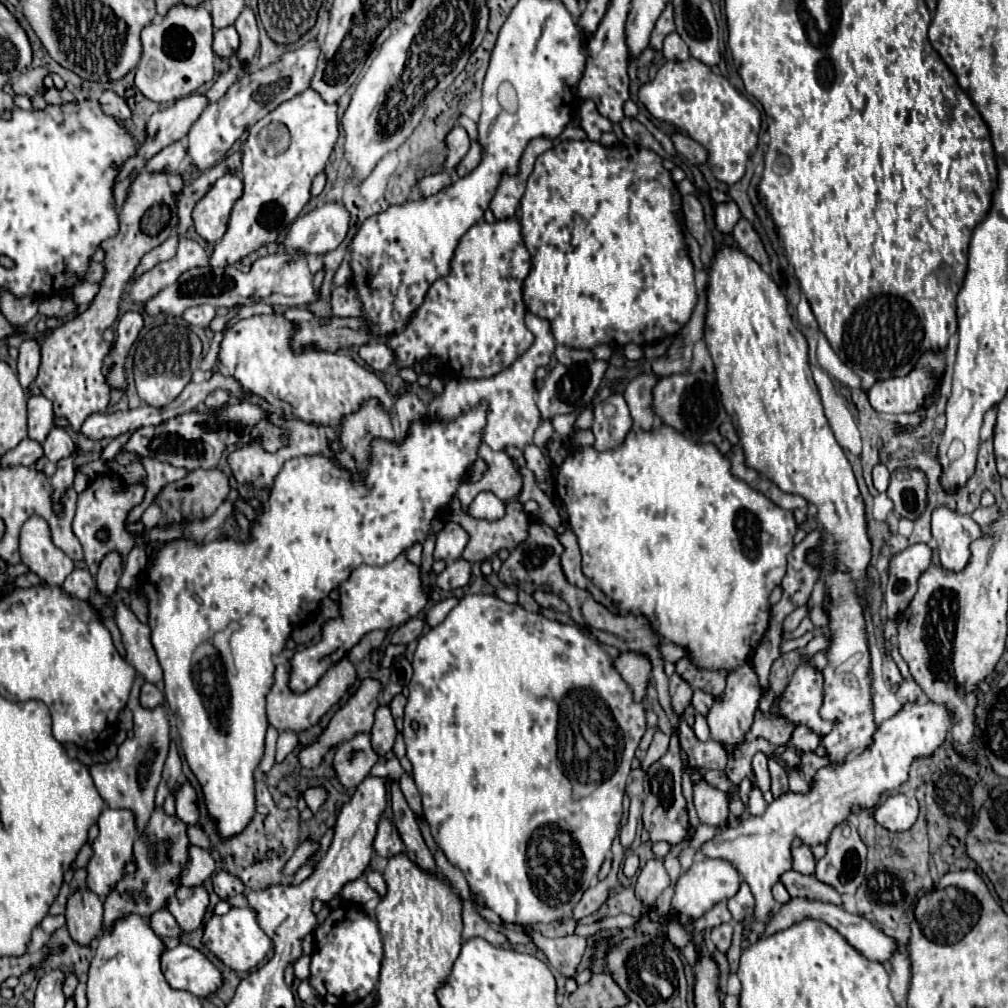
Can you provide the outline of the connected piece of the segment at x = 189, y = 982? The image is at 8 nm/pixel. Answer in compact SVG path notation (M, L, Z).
M185 943L163 951L161 971L173 989L189 991L199 999L217 991L223 983L217 967L205 955Z

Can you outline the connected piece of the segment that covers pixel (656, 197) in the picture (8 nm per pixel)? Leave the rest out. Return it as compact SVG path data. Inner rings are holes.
M589 139L559 143L557 147L553 147L553 151L547 151L537 157L535 169L529 175L527 191L521 199L519 211L521 211L525 245L531 253L531 271L523 283L525 307L533 315L539 315L551 323L551 331L557 343L565 347L577 347L577 349L589 349L589 351L595 349L597 343L607 343L615 347L635 343L643 347L677 333L683 325L689 323L693 307L697 303L697 289L693 281L693 263L689 257L689 247L685 243L683 227L677 219L681 217L681 195L675 189L675 181L671 179L671 173L663 167L663 159L655 151L639 145L629 145L623 141L613 147L603 147L601 143L589 141Z

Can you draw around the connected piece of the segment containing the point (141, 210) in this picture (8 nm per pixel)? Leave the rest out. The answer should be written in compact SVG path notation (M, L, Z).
M145 169L137 173L137 179L133 179L127 199L119 213L119 233L101 243L101 249L105 251L103 259L105 275L103 281L99 283L99 293L93 297L93 301L83 313L75 315L73 319L67 319L63 325L55 327L47 339L43 339L41 365L35 385L41 389L41 395L45 395L53 403L55 417L65 417L75 433L79 433L81 423L91 413L101 413L109 405L111 389L105 385L101 365L111 345L103 341L103 331L111 327L111 323L115 321L121 293L125 291L129 279L133 277L133 271L139 265L141 257L159 245L159 239L141 233L141 217L153 205L175 205L175 199L181 193L181 189L183 179L179 175L171 173L155 175Z

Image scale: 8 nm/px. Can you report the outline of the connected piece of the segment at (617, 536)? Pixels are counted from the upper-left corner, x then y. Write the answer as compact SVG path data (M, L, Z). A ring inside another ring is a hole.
M661 425L659 431L635 429L627 435L619 449L611 451L597 451L595 447L567 447L567 459L563 459L563 463L559 463L553 471L555 491L559 491L561 501L567 505L569 525L579 541L583 557L581 569L585 571L587 579L591 579L607 597L611 597L619 605L621 611L647 617L649 625L653 627L653 631L657 631L657 635L661 635L665 641L671 641L687 649L689 659L693 659L693 663L697 663L697 667L701 669L733 671L755 655L755 649L769 627L769 595L777 585L781 585L781 579L785 575L787 553L793 549L793 537L797 533L797 525L791 511L777 507L763 493L757 493L745 481L735 479L731 475L729 461L717 451L715 445L691 443L667 425Z

